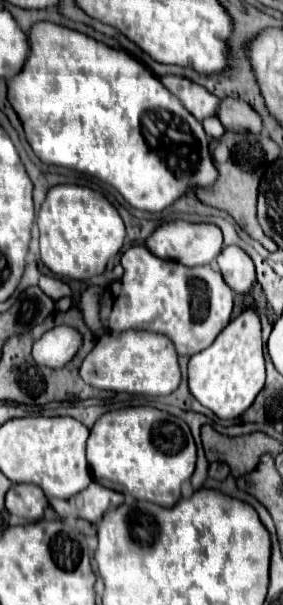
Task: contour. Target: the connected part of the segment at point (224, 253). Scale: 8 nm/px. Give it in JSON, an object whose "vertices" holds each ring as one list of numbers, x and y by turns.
{"vertices":[[225,246,221,250,221,256,217,256,217,264,223,280,233,292,245,294,253,288,255,266,253,260,249,260,249,256,239,246]]}

